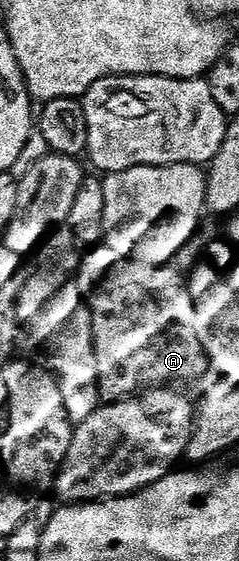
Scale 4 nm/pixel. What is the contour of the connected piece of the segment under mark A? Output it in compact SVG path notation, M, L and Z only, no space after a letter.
M98 245L89 251L89 266L85 271L85 287L89 292L92 305L95 306L94 335L99 350L98 362L98 392L107 403L123 403L127 399L135 399L146 391L163 389L165 387L195 387L206 384L213 374L213 356L211 347L203 338L203 330L199 321L198 300L187 289L187 283L183 280L180 268L175 265L160 263L154 259L141 259L127 253L121 253L106 245Z

